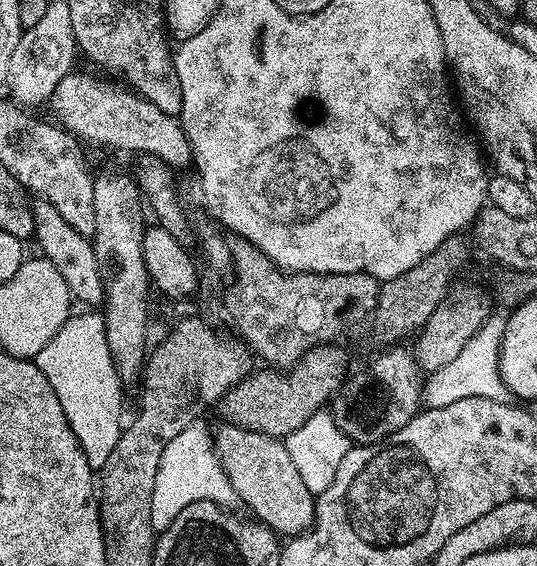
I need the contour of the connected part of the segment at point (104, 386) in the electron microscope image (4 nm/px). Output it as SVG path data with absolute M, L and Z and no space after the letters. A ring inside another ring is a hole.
M95 310L83 311L80 316L68 316L53 342L49 342L49 346L33 359L53 388L53 394L57 394L57 402L61 404L89 466L98 470L105 466L105 458L113 454L113 446L117 446L121 431L119 419L123 416L123 384L109 354L102 315Z

